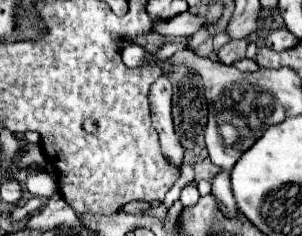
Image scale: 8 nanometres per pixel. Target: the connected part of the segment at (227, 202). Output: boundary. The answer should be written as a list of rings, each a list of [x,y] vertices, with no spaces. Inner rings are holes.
[[[221,169],[215,179],[213,179],[213,189],[211,189],[211,195],[215,197],[221,213],[229,219],[235,219],[235,215],[239,215],[237,211],[237,203],[233,199],[233,193],[231,193],[231,187],[229,187],[229,171],[227,169]]]

